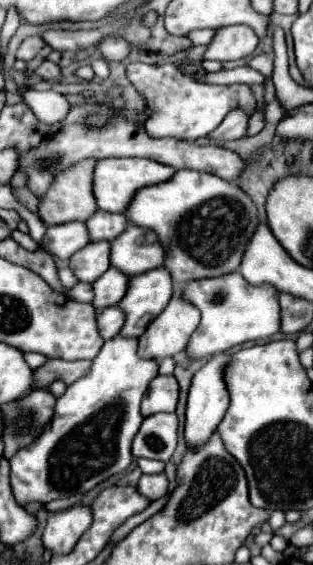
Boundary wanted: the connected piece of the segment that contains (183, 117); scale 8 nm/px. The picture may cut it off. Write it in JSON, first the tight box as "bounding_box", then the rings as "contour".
{"bounding_box":[127,62,257,140],"contour":[[[167,62],[161,66],[153,64],[129,64],[127,78],[135,86],[135,90],[145,98],[145,106],[151,110],[149,118],[145,120],[143,128],[153,138],[179,138],[179,140],[197,140],[213,132],[221,120],[233,108],[245,108],[245,112],[253,114],[257,108],[255,96],[249,86],[245,84],[207,84],[199,82],[195,74],[181,72],[179,64]]]}

